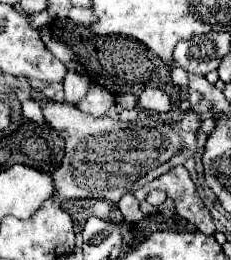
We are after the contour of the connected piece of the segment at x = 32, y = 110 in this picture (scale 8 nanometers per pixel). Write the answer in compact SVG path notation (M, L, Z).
M25 99L23 103L23 115L35 123L43 123L43 115L41 115L41 107L37 101L33 99Z

